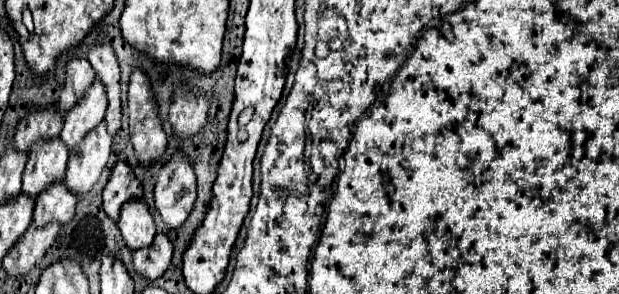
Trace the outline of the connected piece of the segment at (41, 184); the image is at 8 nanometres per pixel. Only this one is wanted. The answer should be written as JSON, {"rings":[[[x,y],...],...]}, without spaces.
{"rings":[[[54,140],[54,144],[42,144],[42,148],[34,148],[34,154],[28,156],[22,176],[22,192],[36,200],[50,184],[64,182],[66,168],[68,152],[60,140]]]}

